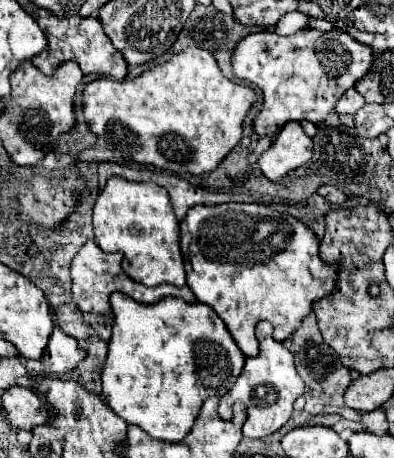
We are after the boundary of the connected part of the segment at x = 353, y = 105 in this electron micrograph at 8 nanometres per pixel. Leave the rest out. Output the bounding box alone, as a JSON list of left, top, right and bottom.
[336,87,364,115]

